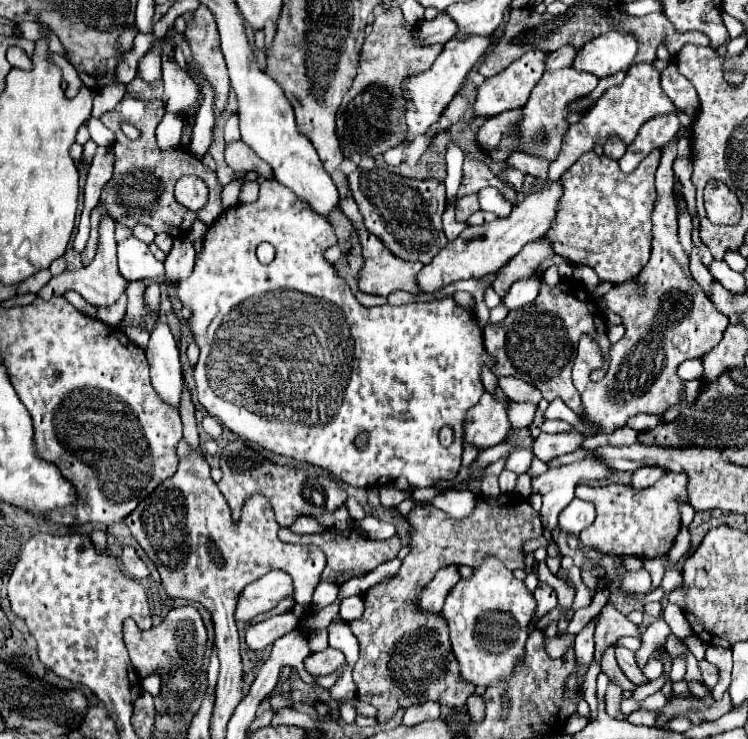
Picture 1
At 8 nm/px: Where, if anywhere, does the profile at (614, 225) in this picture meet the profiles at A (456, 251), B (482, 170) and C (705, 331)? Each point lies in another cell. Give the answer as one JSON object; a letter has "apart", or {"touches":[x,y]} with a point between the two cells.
{"A":{"touches":[556,208]},"B":"apart","C":{"touches":[651,220]}}

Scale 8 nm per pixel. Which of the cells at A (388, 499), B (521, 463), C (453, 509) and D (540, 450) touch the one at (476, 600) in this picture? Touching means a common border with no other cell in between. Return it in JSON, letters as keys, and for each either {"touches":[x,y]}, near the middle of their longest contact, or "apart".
{"A":"apart","B":"apart","C":"apart","D":"apart"}

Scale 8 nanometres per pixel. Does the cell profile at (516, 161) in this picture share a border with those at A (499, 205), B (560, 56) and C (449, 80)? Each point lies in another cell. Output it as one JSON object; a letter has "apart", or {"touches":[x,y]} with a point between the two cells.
{"A":"apart","B":"apart","C":"apart"}

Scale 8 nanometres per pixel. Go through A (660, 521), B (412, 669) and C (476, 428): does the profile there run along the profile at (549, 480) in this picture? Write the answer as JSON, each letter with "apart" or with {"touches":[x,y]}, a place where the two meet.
{"A":{"touches":[574,489]},"B":{"touches":[540,519]},"C":"apart"}

